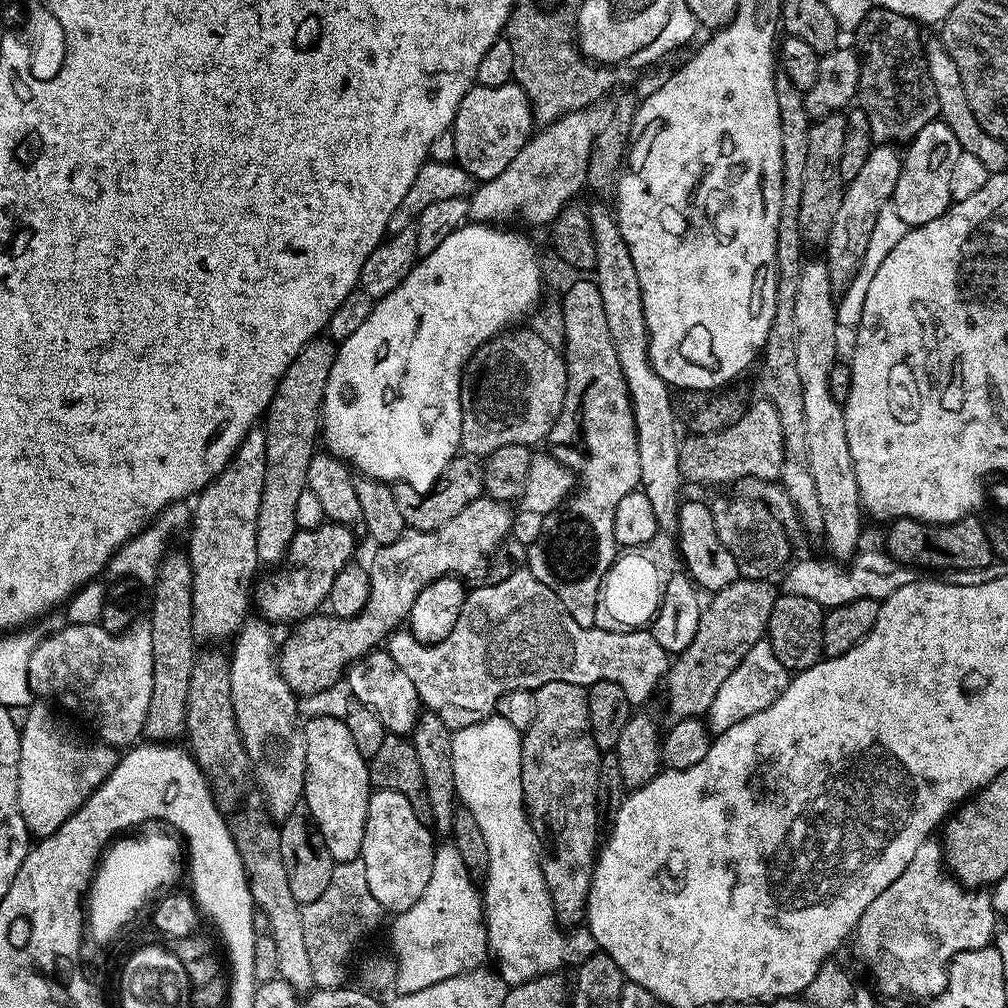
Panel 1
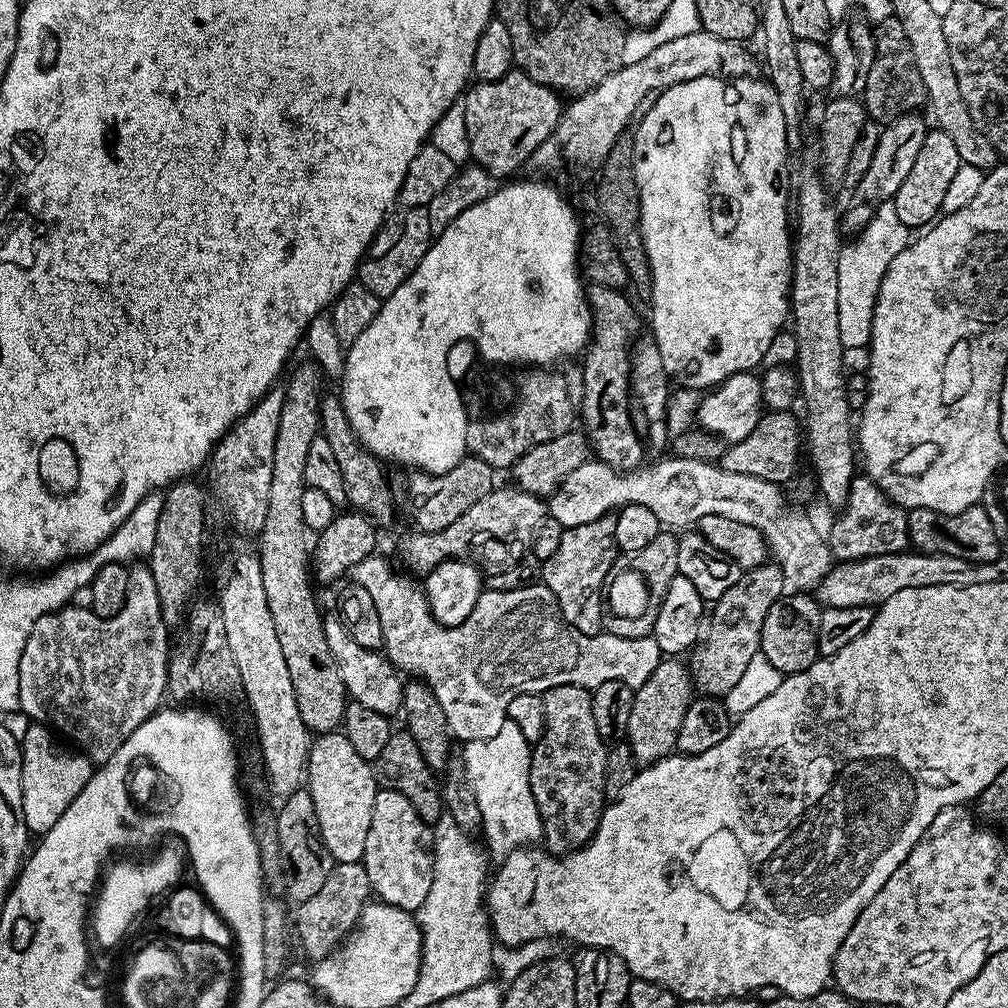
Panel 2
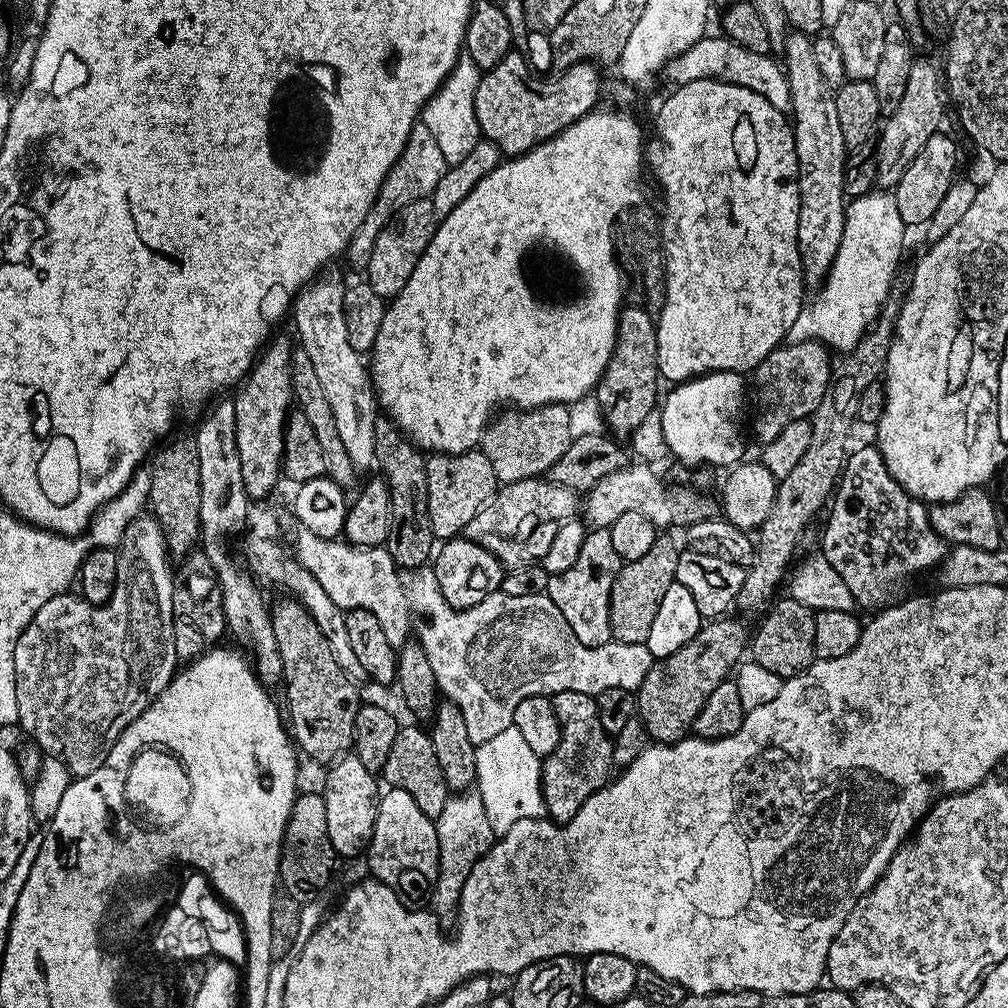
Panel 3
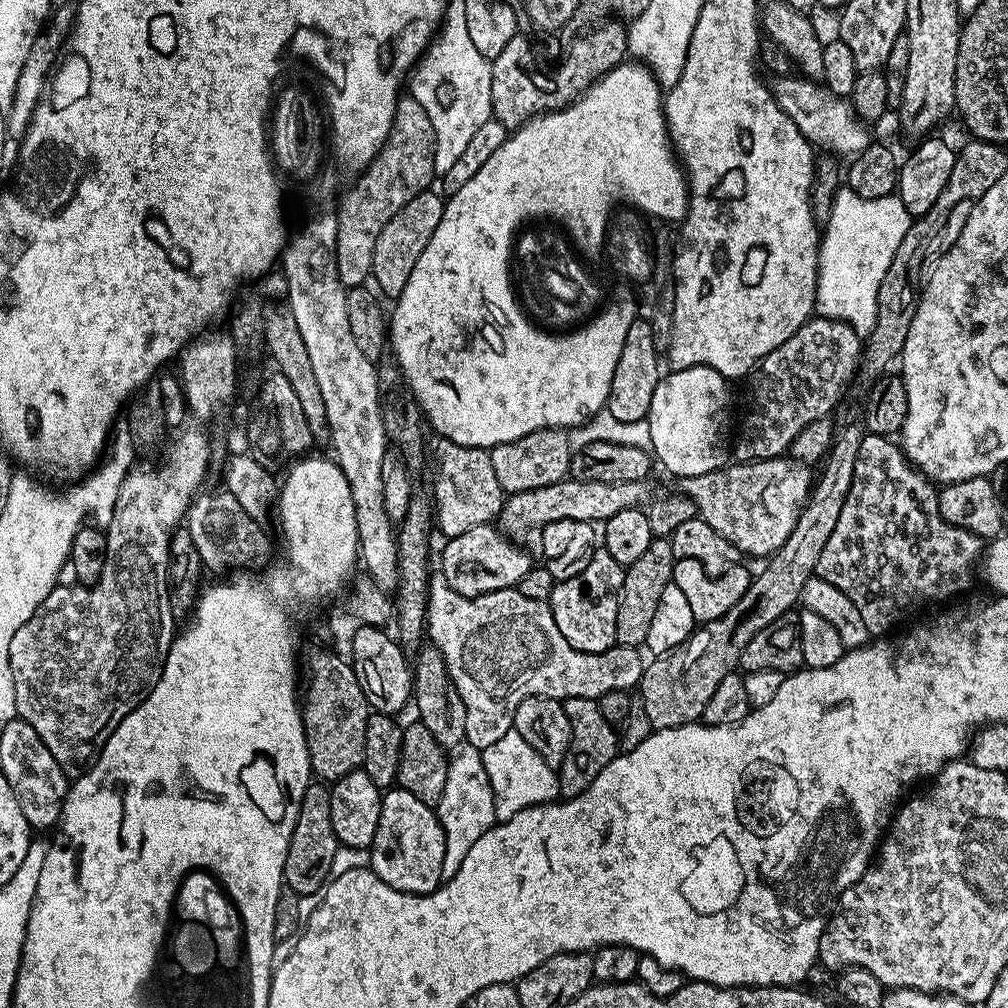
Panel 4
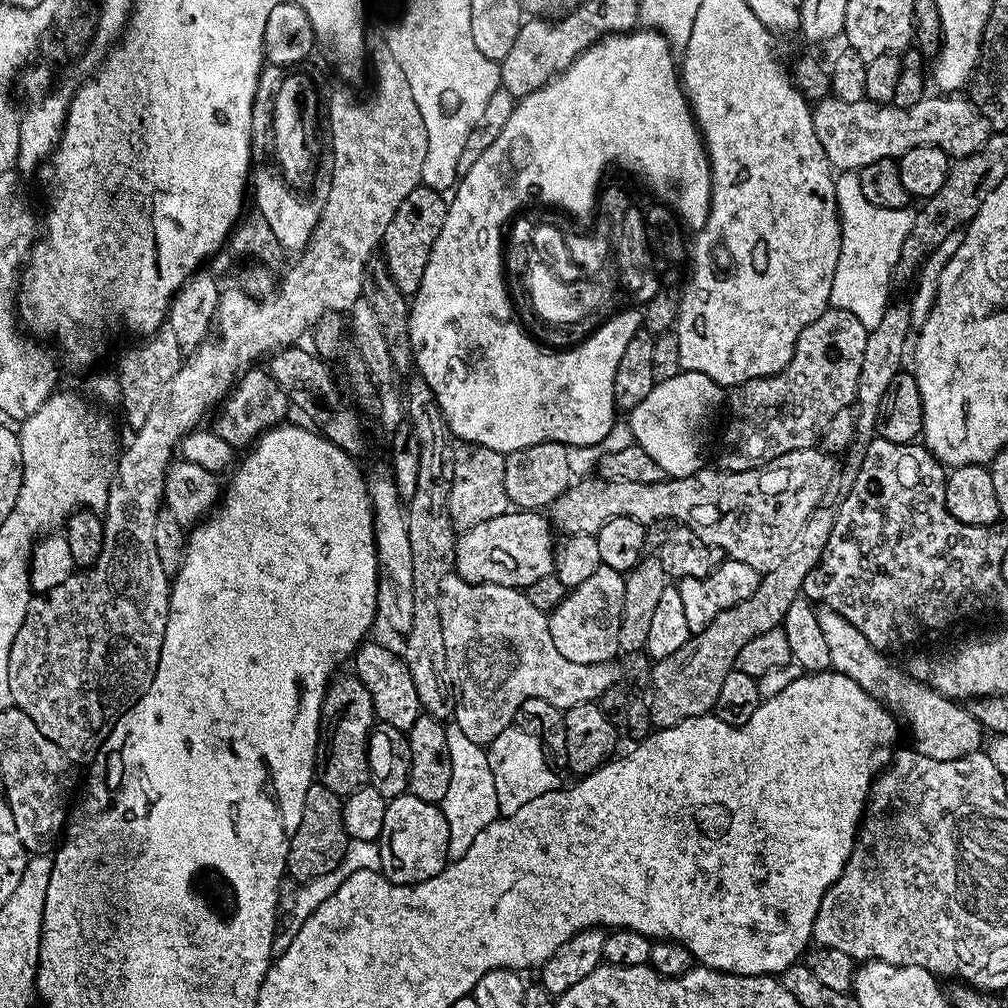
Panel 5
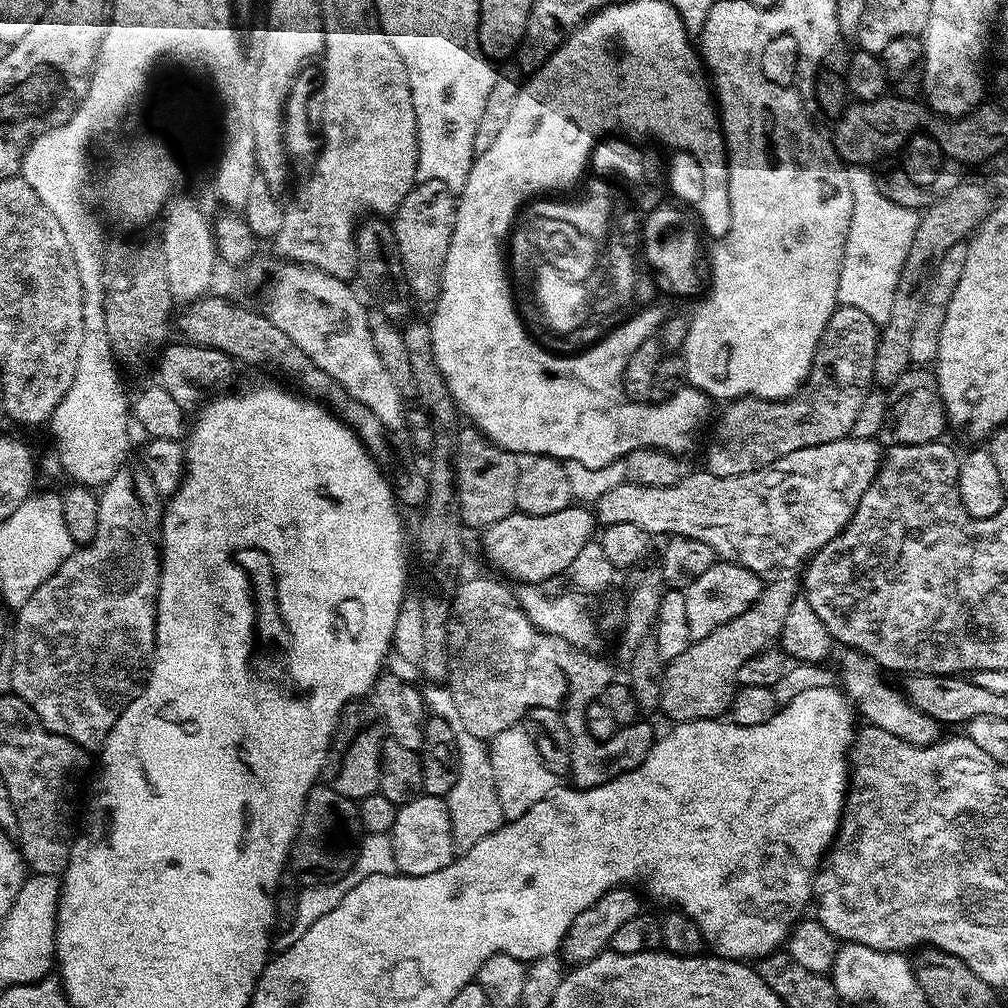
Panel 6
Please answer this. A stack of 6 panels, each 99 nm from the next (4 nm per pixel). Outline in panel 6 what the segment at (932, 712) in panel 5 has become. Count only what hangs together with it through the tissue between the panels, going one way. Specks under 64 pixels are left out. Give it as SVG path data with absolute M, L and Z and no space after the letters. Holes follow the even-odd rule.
M843 649L841 653L840 666L838 665L841 689L871 727L887 730L910 745L930 745L939 739L940 725L937 721L922 714L908 703L907 697L897 687L894 689L888 684L880 666L869 656L852 649Z

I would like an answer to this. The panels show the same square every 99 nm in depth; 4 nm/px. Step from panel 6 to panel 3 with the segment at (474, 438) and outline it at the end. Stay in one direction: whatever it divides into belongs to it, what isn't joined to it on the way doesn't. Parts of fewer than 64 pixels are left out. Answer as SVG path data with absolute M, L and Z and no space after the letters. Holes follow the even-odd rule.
M479 450L471 452L437 452L427 457L424 464L422 480L427 485L429 494L430 530L435 539L443 542L459 537L468 522L496 494L498 481L494 474L494 466L490 466L490 458Z

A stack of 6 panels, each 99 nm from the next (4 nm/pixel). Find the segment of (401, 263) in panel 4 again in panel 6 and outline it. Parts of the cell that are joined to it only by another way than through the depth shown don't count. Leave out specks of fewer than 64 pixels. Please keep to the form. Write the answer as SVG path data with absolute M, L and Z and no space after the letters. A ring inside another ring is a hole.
M420 180L406 194L391 221L409 293L427 306L435 305L442 286L446 250L450 250L450 234L456 221L456 201L457 197L442 182Z

